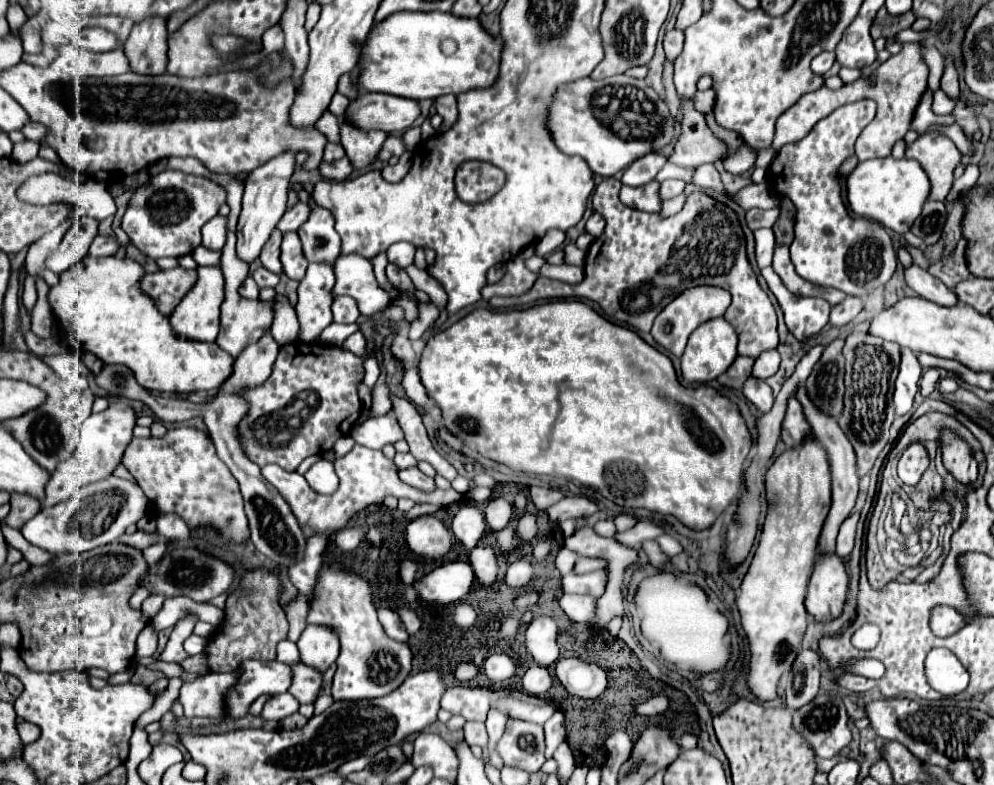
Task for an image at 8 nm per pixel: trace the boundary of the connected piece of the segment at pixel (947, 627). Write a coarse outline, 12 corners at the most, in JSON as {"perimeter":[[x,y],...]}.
{"perimeter":[[936,606],[930,626],[936,636],[950,636],[968,616],[950,606]]}

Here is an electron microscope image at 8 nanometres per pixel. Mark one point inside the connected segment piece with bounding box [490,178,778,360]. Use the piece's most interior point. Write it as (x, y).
(646, 260)

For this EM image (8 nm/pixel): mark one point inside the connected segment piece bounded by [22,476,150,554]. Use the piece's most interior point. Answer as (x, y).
(71, 526)

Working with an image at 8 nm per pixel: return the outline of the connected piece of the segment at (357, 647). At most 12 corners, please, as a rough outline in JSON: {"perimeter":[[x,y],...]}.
{"perimeter":[[322,562],[306,624],[338,634],[334,700],[386,696],[412,668],[370,582]]}

